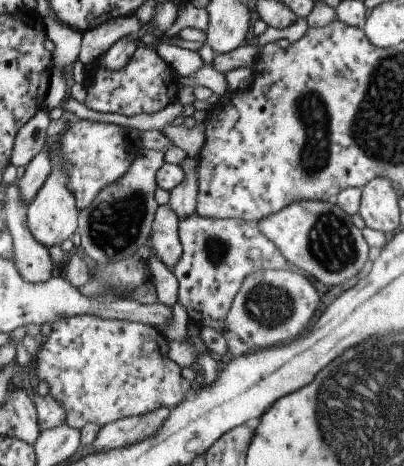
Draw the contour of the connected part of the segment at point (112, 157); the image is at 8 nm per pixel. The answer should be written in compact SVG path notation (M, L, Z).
M79 119L60 137L62 167L68 174L68 188L76 198L78 214L87 208L94 196L104 187L118 181L130 169L131 161L138 153L131 141L125 139L121 127L116 124L90 122Z

